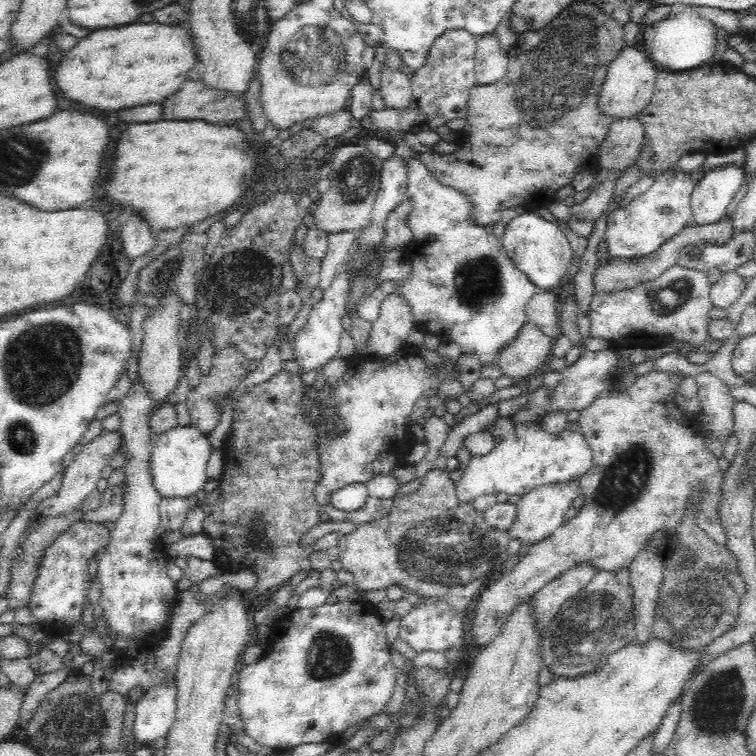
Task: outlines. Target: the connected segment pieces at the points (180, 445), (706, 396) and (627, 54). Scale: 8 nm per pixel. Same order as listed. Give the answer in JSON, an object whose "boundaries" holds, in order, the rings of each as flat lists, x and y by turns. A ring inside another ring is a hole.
{"boundaries":[[[176,426,152,440,148,474,152,487,161,499,186,498,203,489,210,479,206,474,206,465,213,447,197,427]],[[708,370,695,375,694,381,701,408,706,414,702,423,702,434,710,430,714,435,720,436,720,439,724,439,725,433,733,431,731,411,734,398,731,389]],[[636,45,625,46,606,67,605,80,596,100,598,115,612,122,636,118,650,104,659,68]]]}

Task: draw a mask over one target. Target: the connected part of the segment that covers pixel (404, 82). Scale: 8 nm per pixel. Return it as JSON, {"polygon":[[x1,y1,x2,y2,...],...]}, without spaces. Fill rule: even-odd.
{"polygon":[[384,68,381,86,384,109,403,111,408,108,413,93,410,76,402,74,399,70]]}

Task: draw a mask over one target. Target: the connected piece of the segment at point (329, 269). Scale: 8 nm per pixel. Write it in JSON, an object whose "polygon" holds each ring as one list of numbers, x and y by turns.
{"polygon":[[356,232,329,233,325,257,321,259,318,286,324,292,336,273,344,266,353,246]]}

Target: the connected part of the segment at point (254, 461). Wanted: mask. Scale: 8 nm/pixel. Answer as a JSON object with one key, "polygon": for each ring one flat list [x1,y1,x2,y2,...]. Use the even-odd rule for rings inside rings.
{"polygon":[[284,370,278,371,269,380,256,384,252,388,248,388,246,392,238,396,238,400,232,404,232,424,230,424,230,434,226,438,226,442,219,449,222,451,222,457,224,458,222,480,218,481,218,496,211,507,211,513,206,516,204,522,202,522,202,530,208,538,212,541,212,549,214,550,213,564,224,573,240,573,242,571,248,571,256,577,256,584,248,590,241,591,242,603,250,602,258,596,262,596,265,600,268,599,275,591,281,586,284,586,286,582,289,582,292,576,296,576,298,572,310,571,312,562,310,562,310,555,316,552,316,542,313,546,306,546,302,544,304,536,316,528,320,522,327,519,323,514,323,507,316,504,313,498,313,489,315,483,318,481,320,475,320,460,316,449,317,432,313,431,313,428,309,428,308,424,302,420,300,410,300,396,302,396,302,379,300,374,287,372]]}

